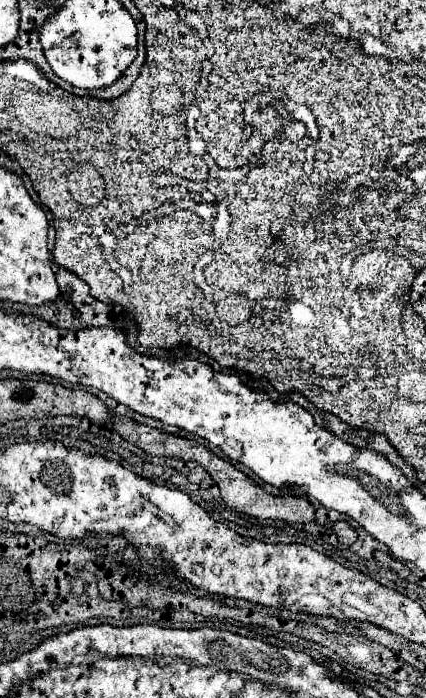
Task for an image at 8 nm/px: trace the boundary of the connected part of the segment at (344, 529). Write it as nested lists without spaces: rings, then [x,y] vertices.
[[[337,520],[337,522],[333,522],[331,530],[335,532],[335,536],[337,536],[343,544],[353,544],[353,542],[357,540],[357,530],[351,528],[345,520]]]

